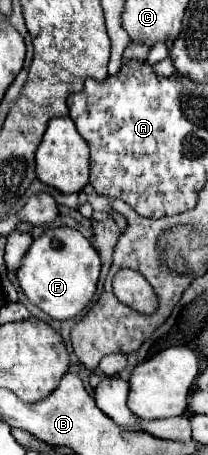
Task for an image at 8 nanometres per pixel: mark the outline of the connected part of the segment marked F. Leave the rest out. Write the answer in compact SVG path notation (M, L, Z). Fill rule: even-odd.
M59 227L59 229L47 229L39 239L31 243L25 261L21 263L21 271L17 271L17 281L21 291L29 297L29 301L35 303L51 319L75 319L87 307L87 303L93 299L97 291L99 269L101 269L101 261L95 247L89 243L89 239L85 239L75 229Z

